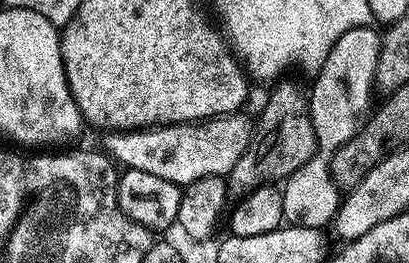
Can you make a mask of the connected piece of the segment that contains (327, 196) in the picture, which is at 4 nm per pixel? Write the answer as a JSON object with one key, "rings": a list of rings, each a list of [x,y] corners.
{"rings":[[[374,26],[356,27],[349,29],[339,37],[335,45],[328,51],[327,57],[321,68],[318,68],[318,77],[309,91],[309,116],[312,128],[315,129],[317,149],[316,153],[303,165],[289,175],[282,188],[285,219],[293,225],[315,228],[326,228],[340,207],[341,191],[330,173],[330,163],[335,153],[359,130],[363,118],[370,110],[371,93],[375,91],[379,53],[381,52],[382,34],[374,30]]]}

